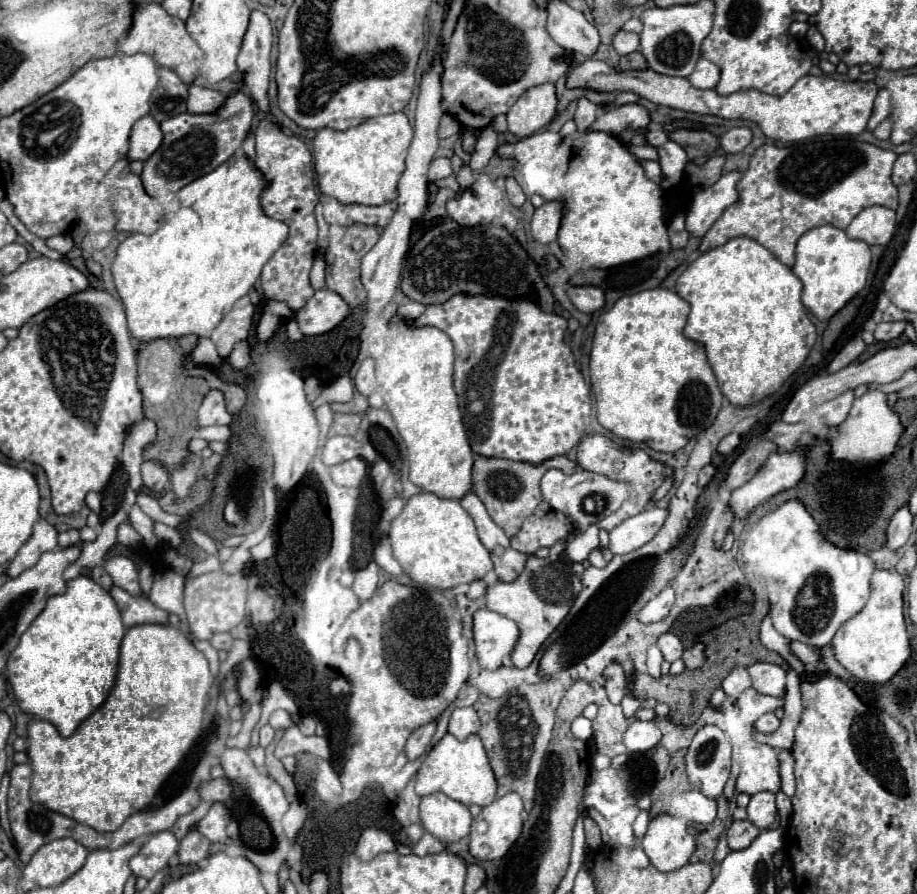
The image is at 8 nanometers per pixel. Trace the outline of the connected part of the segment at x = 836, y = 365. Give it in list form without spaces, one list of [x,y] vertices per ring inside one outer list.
[[[857,336],[857,338],[853,338],[851,342],[847,342],[845,346],[843,346],[843,350],[829,362],[829,366],[827,366],[827,372],[829,374],[833,374],[833,372],[837,372],[837,370],[841,370],[841,368],[845,368],[845,366],[849,366],[851,362],[855,362],[857,358],[859,358],[859,354],[865,350],[865,342]]]

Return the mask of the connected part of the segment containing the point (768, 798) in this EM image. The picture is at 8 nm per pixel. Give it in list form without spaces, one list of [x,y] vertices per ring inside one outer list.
[[[757,792],[751,796],[751,802],[747,806],[749,820],[759,828],[765,830],[773,824],[777,806],[775,806],[775,794],[773,792]]]

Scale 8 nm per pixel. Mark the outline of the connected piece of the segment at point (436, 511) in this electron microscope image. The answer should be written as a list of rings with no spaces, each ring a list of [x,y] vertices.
[[[421,492],[405,502],[403,512],[391,522],[389,540],[393,544],[393,556],[417,584],[447,590],[479,580],[493,570],[491,554],[481,544],[473,518],[457,500],[439,498],[431,492]]]

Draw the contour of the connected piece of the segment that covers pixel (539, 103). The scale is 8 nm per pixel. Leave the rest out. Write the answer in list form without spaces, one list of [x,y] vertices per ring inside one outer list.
[[[547,82],[527,90],[507,112],[509,132],[517,138],[531,136],[543,130],[557,112],[555,84]]]

